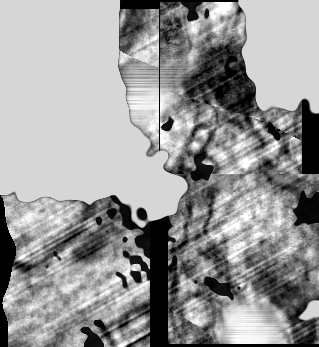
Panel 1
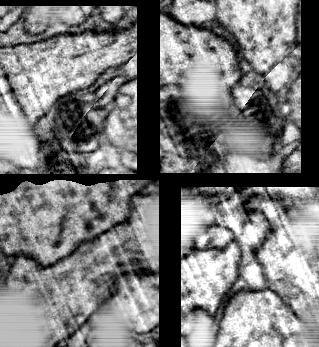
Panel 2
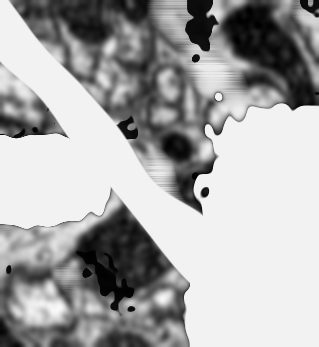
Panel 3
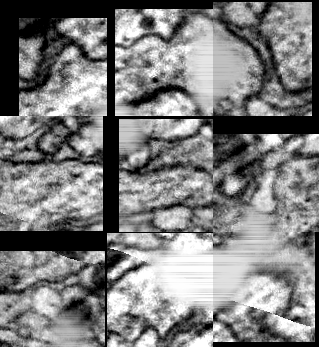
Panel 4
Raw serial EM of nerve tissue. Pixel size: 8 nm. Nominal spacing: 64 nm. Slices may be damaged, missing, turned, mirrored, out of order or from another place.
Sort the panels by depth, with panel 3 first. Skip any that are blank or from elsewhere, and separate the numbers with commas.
3, 1, 2, 4

